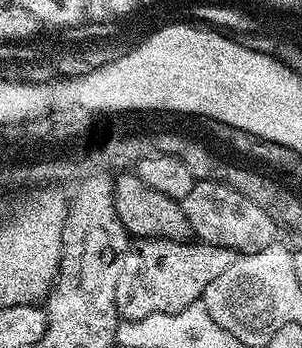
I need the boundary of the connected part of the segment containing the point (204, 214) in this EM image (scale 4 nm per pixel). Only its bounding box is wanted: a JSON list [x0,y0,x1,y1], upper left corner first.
[181,181,279,254]

